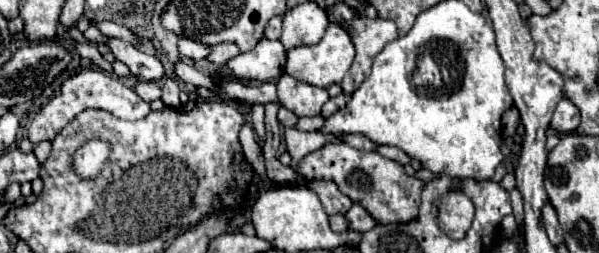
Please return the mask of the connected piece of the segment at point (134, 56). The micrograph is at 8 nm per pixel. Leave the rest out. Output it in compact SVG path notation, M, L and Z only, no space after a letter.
M110 38L108 46L114 52L116 60L124 62L136 78L154 82L154 80L160 80L164 76L164 66L162 66L158 56L146 54L140 48L134 48L132 44L126 44L118 38Z

